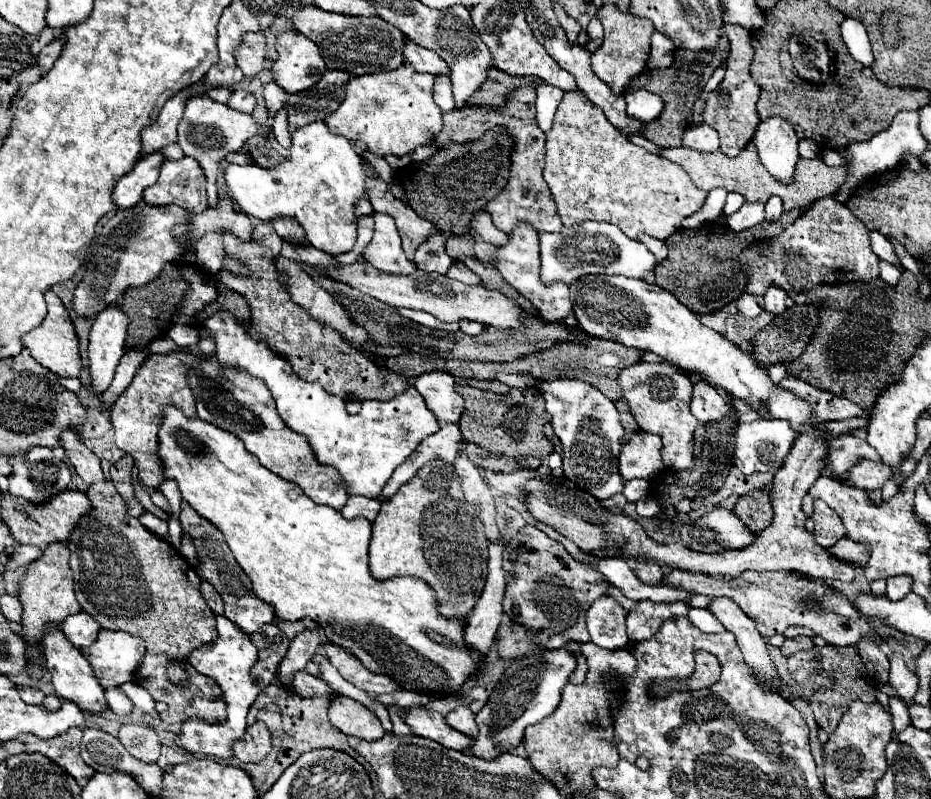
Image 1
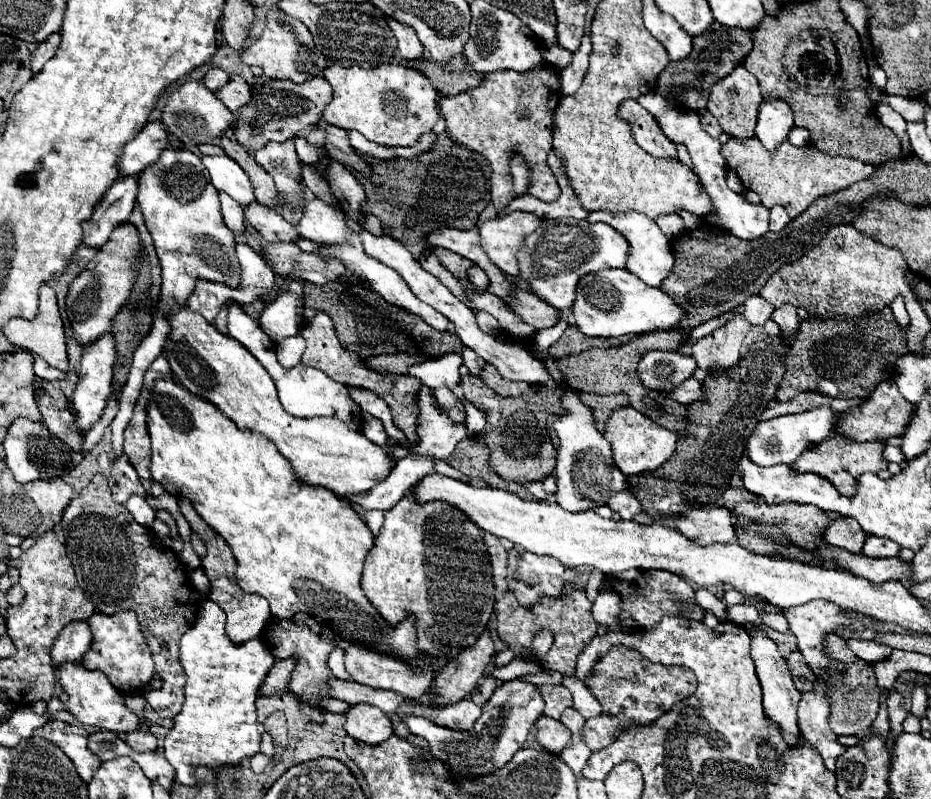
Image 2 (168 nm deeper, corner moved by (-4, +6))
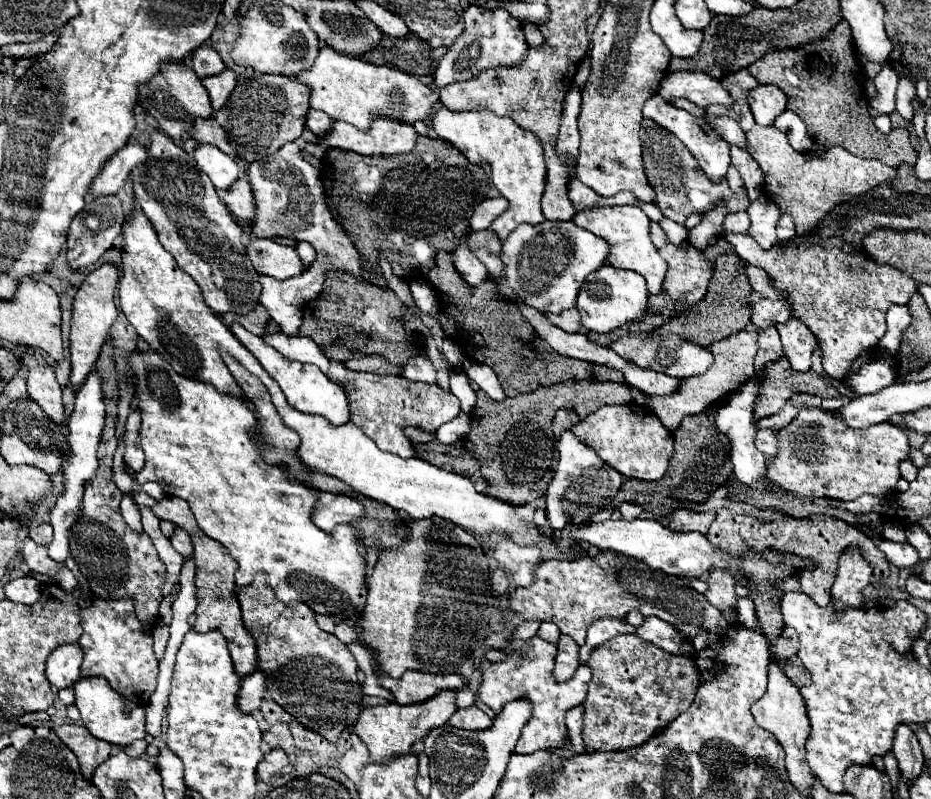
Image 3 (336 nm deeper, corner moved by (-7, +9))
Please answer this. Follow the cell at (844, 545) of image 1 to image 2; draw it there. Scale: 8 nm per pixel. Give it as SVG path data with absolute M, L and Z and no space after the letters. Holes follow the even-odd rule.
M869 535L863 547L863 553L867 557L875 557L875 559L891 559L891 557L899 557L901 547L895 545L895 541L885 539L885 537L875 537Z

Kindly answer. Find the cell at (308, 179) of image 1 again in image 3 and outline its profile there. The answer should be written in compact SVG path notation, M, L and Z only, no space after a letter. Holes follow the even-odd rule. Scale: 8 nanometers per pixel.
M200 144L194 150L194 158L198 162L198 166L210 176L212 184L216 186L218 192L226 192L232 188L232 184L238 180L240 170L234 164L234 160L224 154L222 150L218 150L216 146L210 144Z

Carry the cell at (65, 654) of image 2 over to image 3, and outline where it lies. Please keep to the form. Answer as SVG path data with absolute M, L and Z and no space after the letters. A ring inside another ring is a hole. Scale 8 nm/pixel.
M62 644L48 656L46 678L58 690L68 688L74 684L74 680L80 678L80 664L82 664L80 644Z

